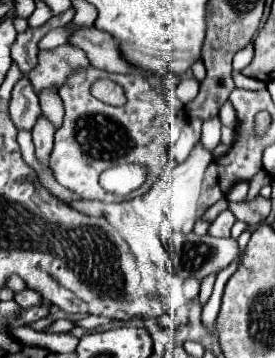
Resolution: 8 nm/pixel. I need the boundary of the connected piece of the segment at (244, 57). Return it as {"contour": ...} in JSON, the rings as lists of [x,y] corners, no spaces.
{"contour":[[[248,43],[242,51],[238,51],[234,55],[234,71],[242,71],[252,61],[252,55],[254,55],[254,47],[252,47],[252,43]]]}

